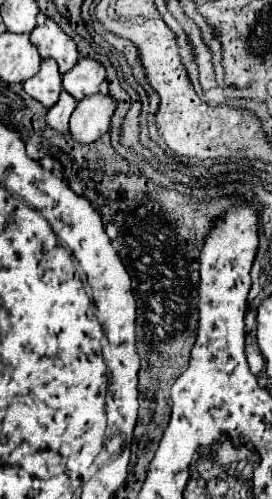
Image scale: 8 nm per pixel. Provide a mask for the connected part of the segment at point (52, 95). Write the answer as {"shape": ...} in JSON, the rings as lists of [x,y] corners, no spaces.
{"shape":[[[44,59],[40,71],[24,81],[24,91],[38,99],[44,107],[52,107],[58,101],[58,95],[62,91],[62,75],[58,71],[58,65],[54,59]]]}

